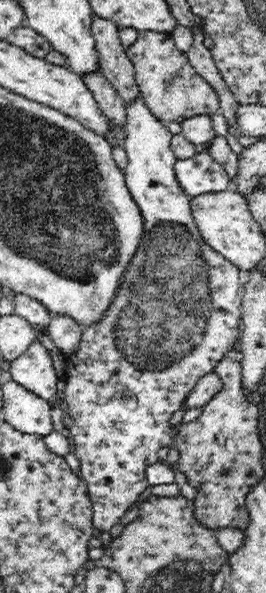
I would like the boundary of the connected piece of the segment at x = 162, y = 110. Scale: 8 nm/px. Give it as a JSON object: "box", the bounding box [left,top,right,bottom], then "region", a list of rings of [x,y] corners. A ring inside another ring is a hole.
{"box":[125,30,220,123],"region":[[[139,30],[137,40],[125,48],[125,53],[134,66],[140,97],[159,121],[181,123],[193,116],[212,116],[220,113],[217,92],[208,81],[201,78],[186,54],[179,50],[171,34]]]}

